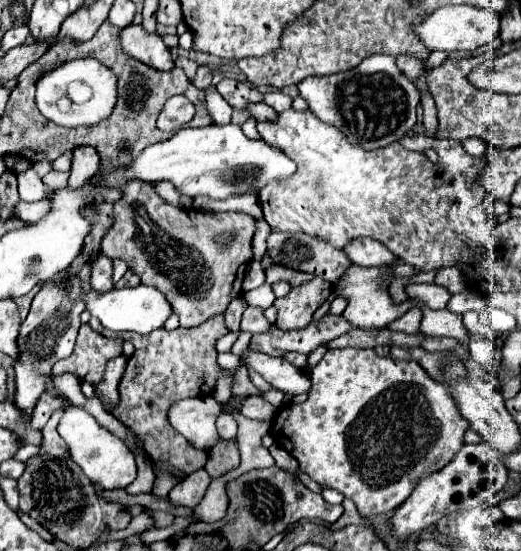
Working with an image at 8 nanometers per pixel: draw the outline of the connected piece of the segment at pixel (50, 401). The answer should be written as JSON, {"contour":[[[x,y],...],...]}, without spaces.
{"contour":[[[44,391],[44,393],[40,395],[40,399],[38,399],[38,403],[36,403],[34,413],[32,413],[32,427],[34,427],[34,429],[42,429],[42,427],[46,425],[48,417],[50,417],[56,409],[60,409],[62,405],[64,405],[64,401],[62,401],[60,397],[56,397],[56,395]]]}

